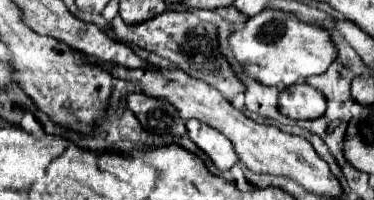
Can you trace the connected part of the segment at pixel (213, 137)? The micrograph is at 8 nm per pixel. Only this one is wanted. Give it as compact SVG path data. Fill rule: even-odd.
M188 120L186 122L186 130L190 140L214 162L214 166L218 170L230 170L236 162L238 156L230 144L230 140L226 140L226 136L222 136L218 130L210 128L208 124L202 124L198 120Z

